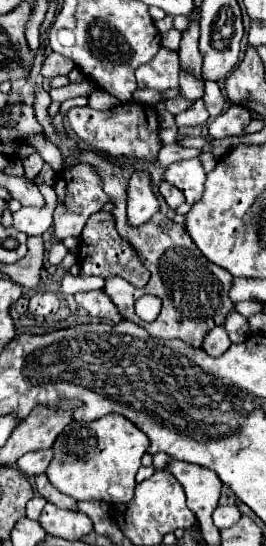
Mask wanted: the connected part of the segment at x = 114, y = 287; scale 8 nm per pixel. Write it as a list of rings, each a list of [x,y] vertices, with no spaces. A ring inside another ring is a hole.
[[[82,151],[80,161],[92,163],[96,167],[96,171],[100,173],[100,177],[104,179],[104,191],[108,191],[108,195],[112,195],[112,203],[114,203],[112,215],[116,217],[116,229],[118,229],[120,237],[124,237],[128,243],[132,243],[132,247],[138,251],[146,269],[152,273],[150,283],[142,289],[134,289],[121,277],[108,277],[105,280],[104,291],[110,295],[110,299],[114,301],[118,311],[124,315],[124,319],[134,321],[136,325],[144,327],[152,337],[182,339],[184,343],[188,343],[192,347],[200,347],[204,337],[210,333],[210,329],[222,325],[228,311],[234,307],[234,303],[228,297],[228,291],[232,285],[232,275],[228,271],[224,271],[222,267],[216,267],[214,263],[204,259],[204,255],[200,255],[200,251],[196,251],[194,243],[188,239],[188,233],[182,231],[182,225],[174,223],[172,219],[164,217],[162,213],[156,213],[148,223],[144,223],[144,227],[136,227],[136,231],[132,231],[132,227],[128,227],[126,205],[124,205],[124,185],[128,183],[130,175],[134,173],[134,167],[130,167],[130,165],[120,167],[92,151]],[[142,295],[156,295],[162,299],[162,311],[154,323],[146,323],[134,313],[134,303]]]

